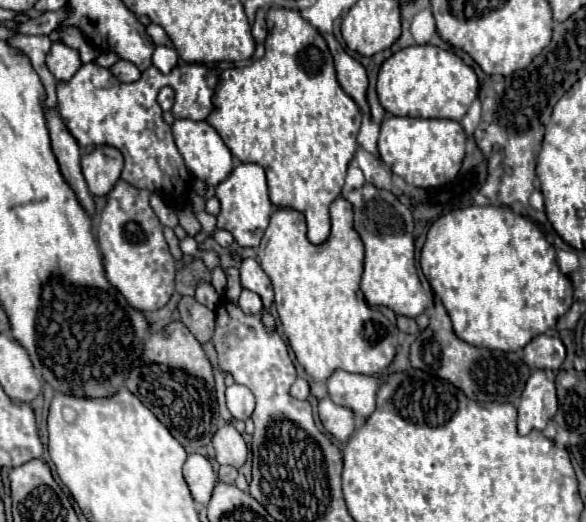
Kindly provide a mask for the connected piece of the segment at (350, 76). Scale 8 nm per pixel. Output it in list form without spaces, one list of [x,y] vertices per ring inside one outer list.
[[[322,34],[324,40],[328,42],[328,48],[334,56],[334,66],[336,66],[336,76],[344,92],[360,106],[360,110],[370,116],[370,106],[366,100],[366,90],[368,90],[368,78],[364,66],[354,60],[352,56],[346,54],[346,50],[338,44],[338,40],[332,34]]]

